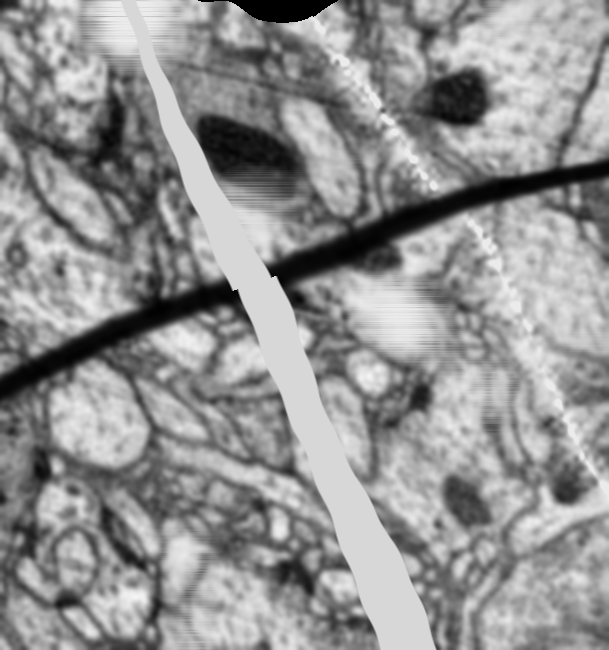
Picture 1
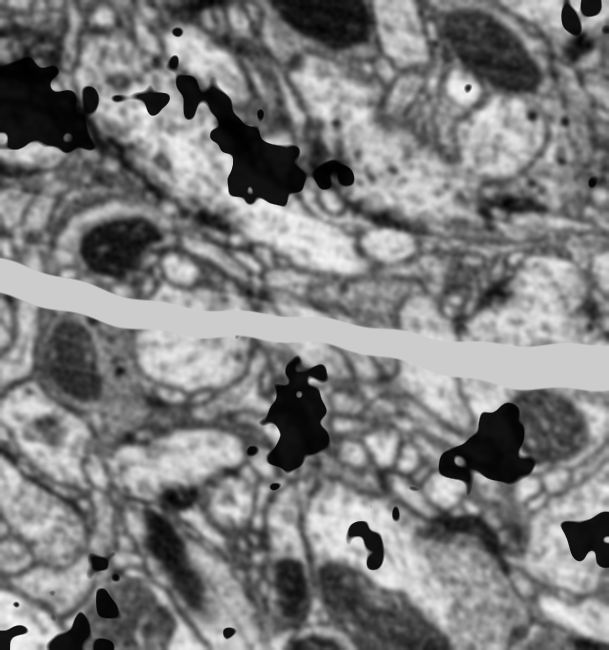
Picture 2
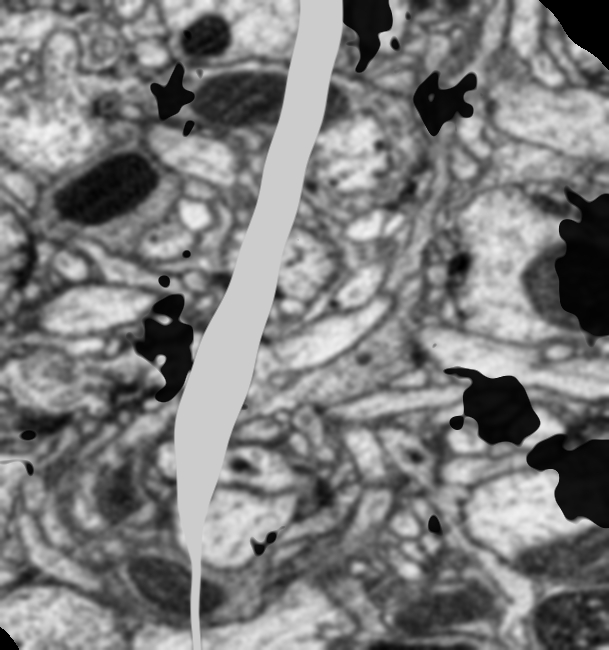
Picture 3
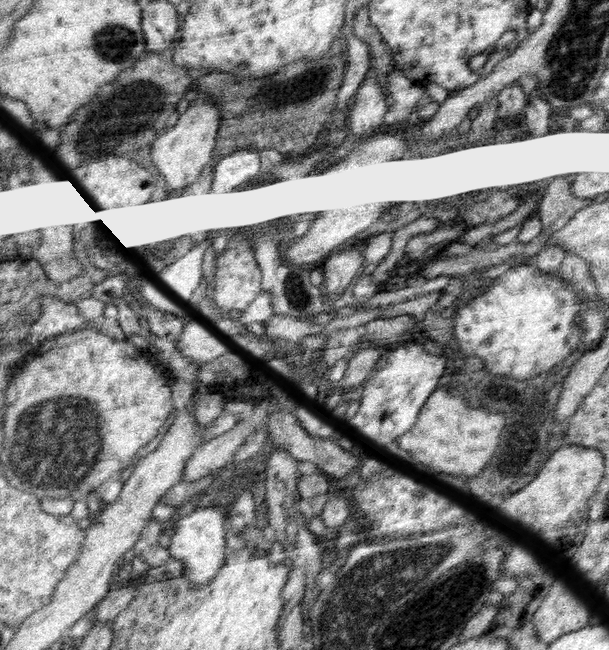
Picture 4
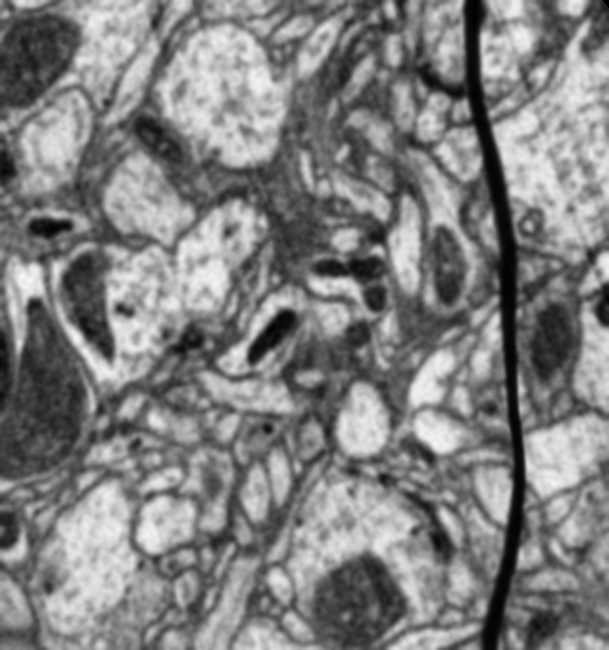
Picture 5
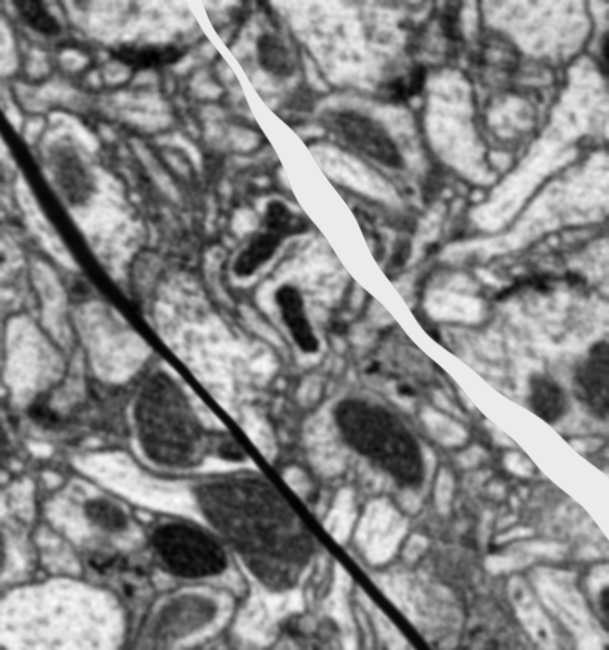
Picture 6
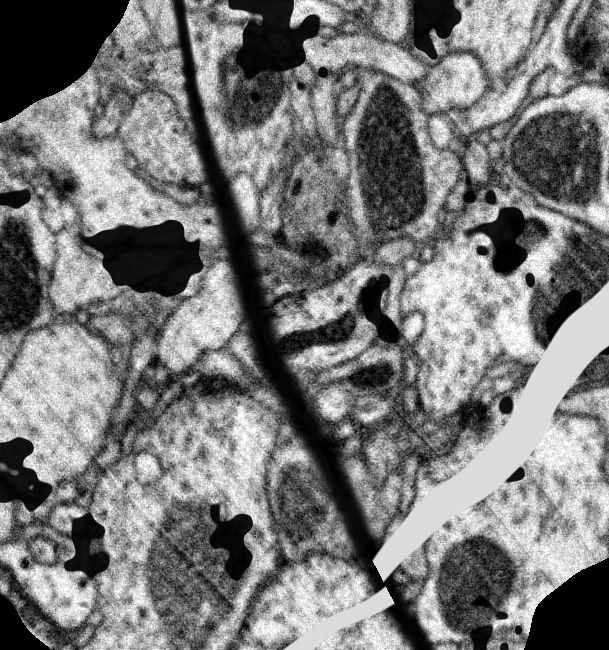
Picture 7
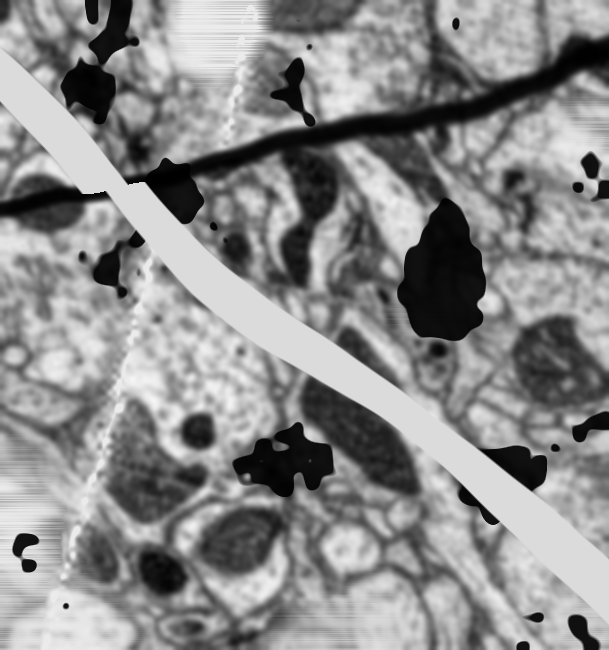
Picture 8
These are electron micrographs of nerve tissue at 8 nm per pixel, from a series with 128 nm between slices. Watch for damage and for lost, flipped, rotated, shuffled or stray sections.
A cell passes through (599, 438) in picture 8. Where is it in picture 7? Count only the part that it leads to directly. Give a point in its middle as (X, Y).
(332, 54)

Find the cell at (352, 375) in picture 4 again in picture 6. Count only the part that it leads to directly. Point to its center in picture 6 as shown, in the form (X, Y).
(250, 320)

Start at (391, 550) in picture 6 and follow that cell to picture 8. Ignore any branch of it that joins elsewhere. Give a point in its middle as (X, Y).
(351, 550)

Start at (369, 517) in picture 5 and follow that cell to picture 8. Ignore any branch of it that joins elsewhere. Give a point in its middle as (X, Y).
(577, 337)

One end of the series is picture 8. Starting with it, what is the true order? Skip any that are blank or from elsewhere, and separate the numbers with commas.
8, 7, 6, 5, 4, 3, 2, 1

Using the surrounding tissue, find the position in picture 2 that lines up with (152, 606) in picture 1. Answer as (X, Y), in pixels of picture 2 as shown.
(255, 510)

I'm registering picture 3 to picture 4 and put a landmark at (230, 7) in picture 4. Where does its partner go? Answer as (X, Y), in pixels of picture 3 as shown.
(91, 87)

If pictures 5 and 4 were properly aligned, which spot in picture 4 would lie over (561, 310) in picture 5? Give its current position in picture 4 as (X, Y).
(145, 90)

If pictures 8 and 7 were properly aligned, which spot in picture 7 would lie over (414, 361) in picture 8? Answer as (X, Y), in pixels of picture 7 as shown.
(332, 176)

